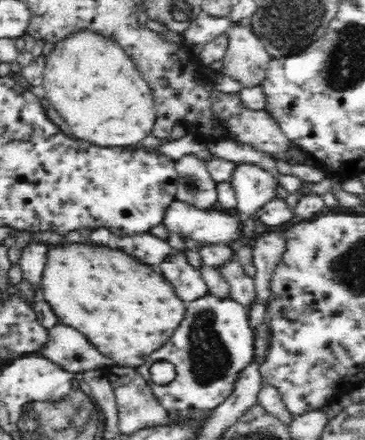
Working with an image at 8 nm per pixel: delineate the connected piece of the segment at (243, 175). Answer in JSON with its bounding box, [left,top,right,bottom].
[229,163,276,218]

